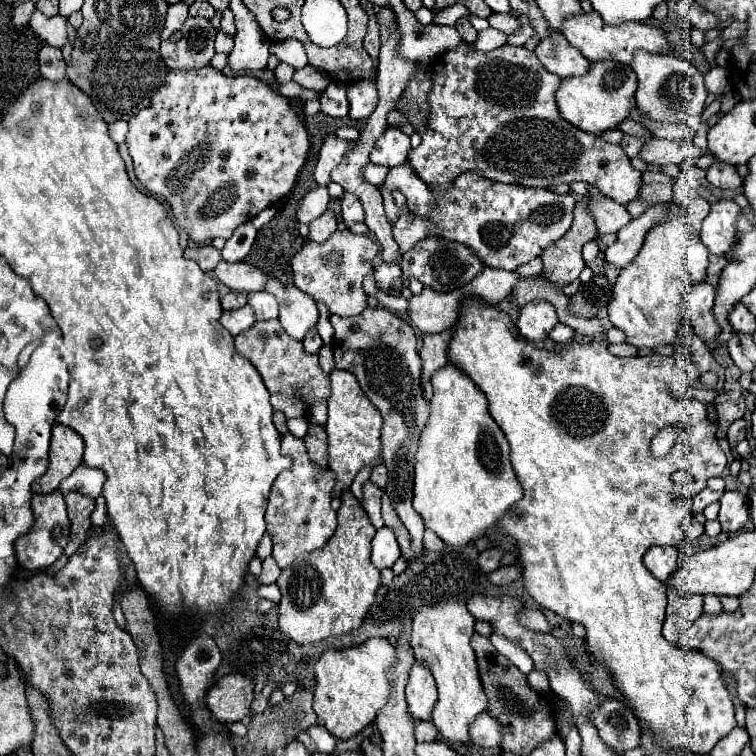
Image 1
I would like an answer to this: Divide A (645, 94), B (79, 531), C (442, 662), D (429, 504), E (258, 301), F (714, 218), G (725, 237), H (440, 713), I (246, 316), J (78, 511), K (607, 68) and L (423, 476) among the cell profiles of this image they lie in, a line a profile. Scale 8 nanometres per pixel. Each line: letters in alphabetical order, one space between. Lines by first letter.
A
B J
C H
D L
E
F G
I
K

